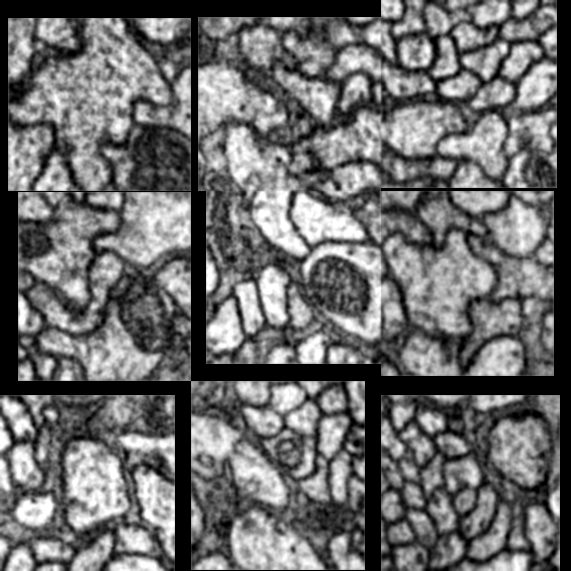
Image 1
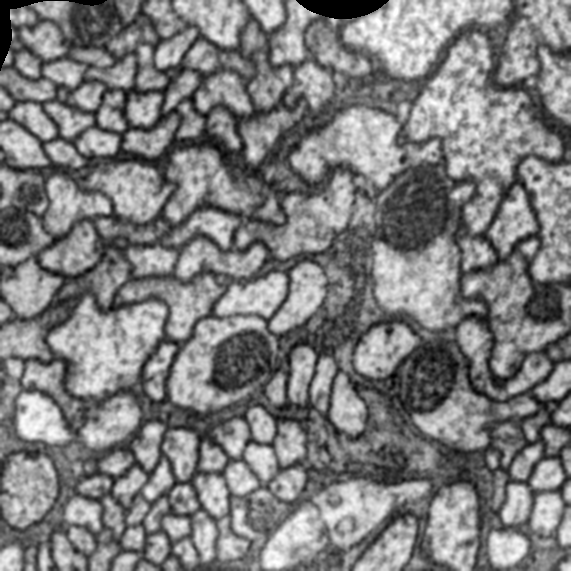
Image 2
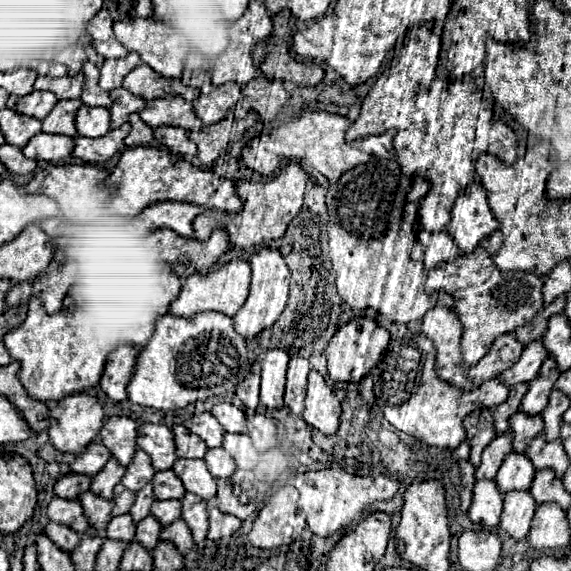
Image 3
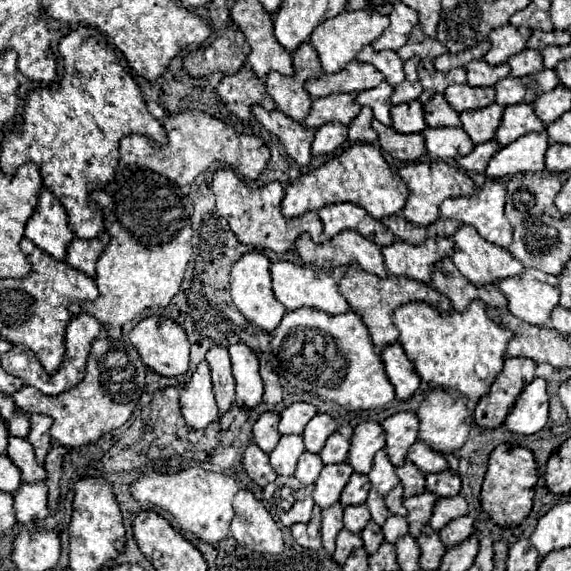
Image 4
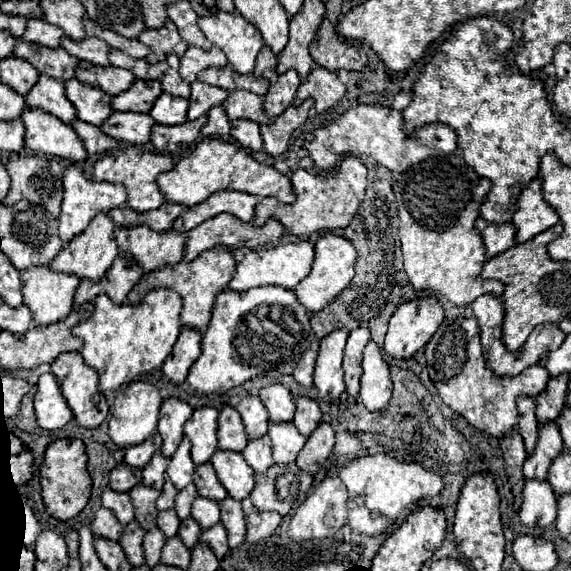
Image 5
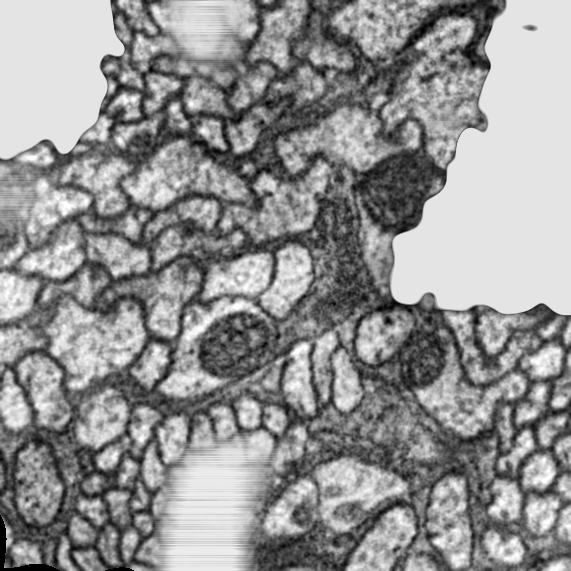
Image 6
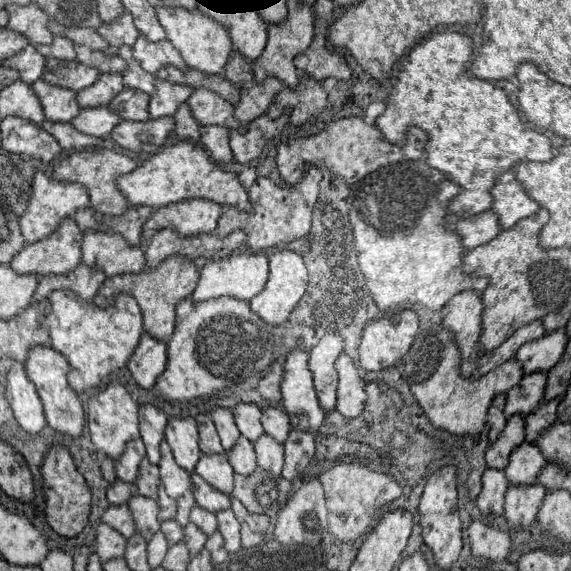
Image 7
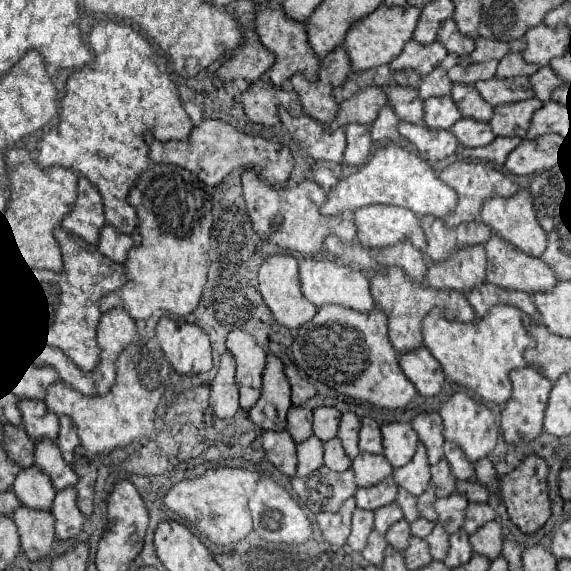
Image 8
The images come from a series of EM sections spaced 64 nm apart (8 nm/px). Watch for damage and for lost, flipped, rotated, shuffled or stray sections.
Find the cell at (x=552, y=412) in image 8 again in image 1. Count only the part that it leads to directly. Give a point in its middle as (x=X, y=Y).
(x=499, y=363)

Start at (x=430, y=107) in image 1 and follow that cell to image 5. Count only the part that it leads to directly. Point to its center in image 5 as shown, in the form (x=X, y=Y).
(x=137, y=169)

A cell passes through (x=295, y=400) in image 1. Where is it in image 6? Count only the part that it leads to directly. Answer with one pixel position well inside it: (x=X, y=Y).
(x=261, y=444)

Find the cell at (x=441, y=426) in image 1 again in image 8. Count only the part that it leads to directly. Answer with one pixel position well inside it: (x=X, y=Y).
(x=462, y=470)

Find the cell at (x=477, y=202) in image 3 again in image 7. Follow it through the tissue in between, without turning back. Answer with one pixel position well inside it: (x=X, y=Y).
(x=513, y=204)

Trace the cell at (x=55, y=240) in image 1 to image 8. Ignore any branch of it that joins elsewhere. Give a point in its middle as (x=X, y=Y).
(x=61, y=309)

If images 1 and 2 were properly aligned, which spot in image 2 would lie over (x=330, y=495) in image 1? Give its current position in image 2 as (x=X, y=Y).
(x=215, y=552)

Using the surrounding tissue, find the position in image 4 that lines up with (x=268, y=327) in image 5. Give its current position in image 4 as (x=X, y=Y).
(x=311, y=353)

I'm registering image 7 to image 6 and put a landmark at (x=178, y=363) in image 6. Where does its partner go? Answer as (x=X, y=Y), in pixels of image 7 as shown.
(x=173, y=357)

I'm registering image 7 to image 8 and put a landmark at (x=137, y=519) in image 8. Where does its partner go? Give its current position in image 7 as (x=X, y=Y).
(x=425, y=512)

